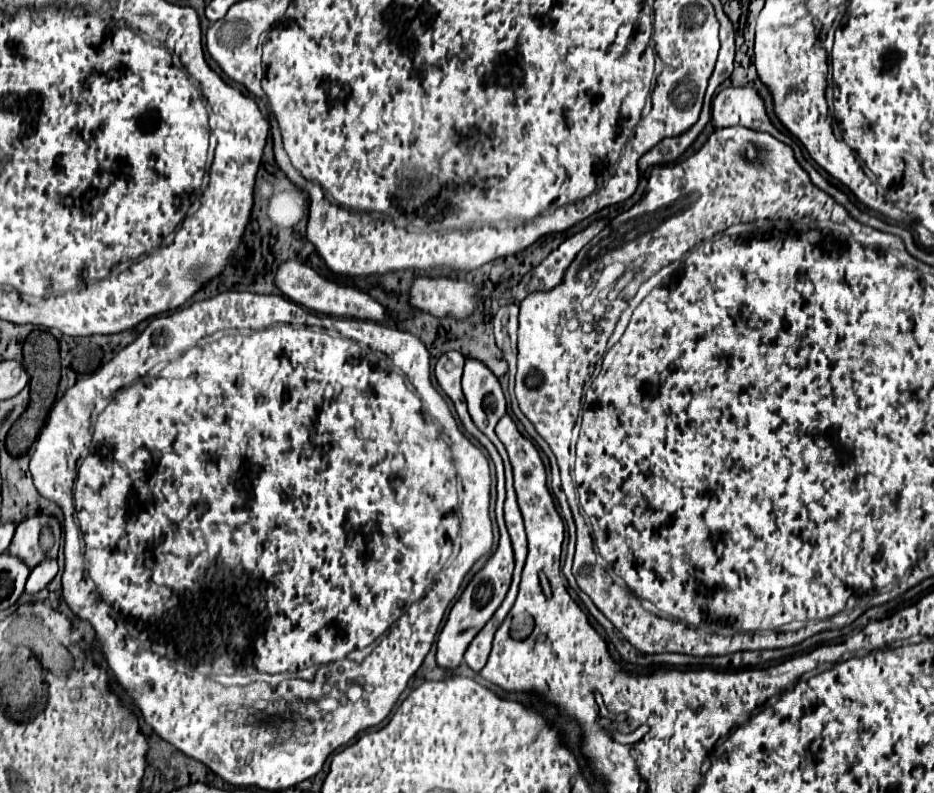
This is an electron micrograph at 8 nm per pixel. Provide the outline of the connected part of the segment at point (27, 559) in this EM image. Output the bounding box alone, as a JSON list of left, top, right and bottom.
[9,517,45,569]

